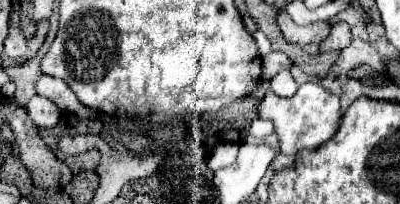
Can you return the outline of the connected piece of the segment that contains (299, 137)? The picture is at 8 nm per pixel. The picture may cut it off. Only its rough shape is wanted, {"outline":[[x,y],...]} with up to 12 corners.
{"outline":[[303,85],[291,99],[265,97],[279,149],[295,155],[335,137],[339,95]]}

